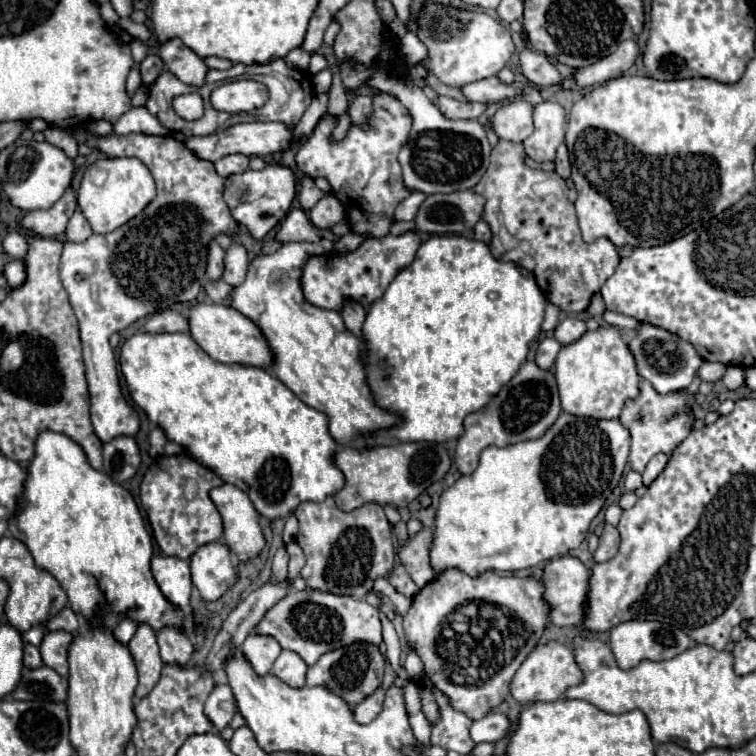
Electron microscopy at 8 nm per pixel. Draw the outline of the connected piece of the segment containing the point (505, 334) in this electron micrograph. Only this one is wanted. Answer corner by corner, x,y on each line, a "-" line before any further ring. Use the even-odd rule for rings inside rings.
434,235
426,243
422,243
414,261
394,277
394,281
388,285
384,297
370,307
364,327
362,327
362,333
366,339
364,361
368,363
370,391
380,407
400,413
404,417
404,425
398,425
388,431
378,431
378,435
382,435
386,439
398,439
398,441
430,441
430,443
446,443
446,441
458,439
464,433
464,417
474,411
480,411
502,389
502,385
506,385
514,377
514,373
524,363
530,347
538,341
544,309
546,309
546,297
538,289
534,275
514,263
498,261
490,253
490,247
486,243
476,241
476,239
458,237
458,235

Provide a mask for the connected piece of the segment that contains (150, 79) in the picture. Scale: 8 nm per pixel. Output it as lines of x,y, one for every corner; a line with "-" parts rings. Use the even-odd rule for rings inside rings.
148,55
144,61
140,61
138,63
138,71
140,71
140,75
142,75
142,83
144,85
152,85
154,83
154,79
158,77
158,73
164,69
164,65
162,65
162,61
160,61
160,57
158,55

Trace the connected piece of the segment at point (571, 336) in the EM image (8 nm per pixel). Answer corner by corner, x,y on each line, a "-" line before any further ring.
566,317
556,327
554,339
562,345
568,345
568,343
574,343
578,337
582,337
584,331
586,331
586,323
580,317

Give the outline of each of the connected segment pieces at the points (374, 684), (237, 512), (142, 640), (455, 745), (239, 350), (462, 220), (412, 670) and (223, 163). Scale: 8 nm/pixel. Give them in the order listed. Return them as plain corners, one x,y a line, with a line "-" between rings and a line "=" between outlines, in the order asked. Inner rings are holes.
350,645
346,649
334,649
330,653
324,653
316,661
316,665
308,667
306,685
308,687
322,685
322,687
330,689
332,693
336,693
338,697
342,697
350,707
356,707
362,699
372,695
382,685
384,667
386,667
386,659
380,655
378,647
374,647
374,645
=
228,483
212,489
210,497
224,521
224,545
236,553
242,563
256,559
266,547
266,539
260,527
260,515
250,497
=
140,625
136,635
132,637
128,645
136,669
138,669
138,687
136,687
136,699
144,699
154,685
160,679
160,671
164,667
160,653
158,653
158,643
154,629
150,625
=
434,689
434,693
436,693
436,701
438,701
438,705
440,705
442,717
440,717
438,725
432,725
432,745
440,745
440,747
444,747
446,751
450,749
450,751
456,751
456,753
462,753
462,755
470,753
470,749
474,747
474,741
470,739
470,733
468,733
468,727
472,725
472,721
470,721
464,713
458,713
458,711
450,709
450,705
448,705
446,697
442,697
442,693
438,693
436,689
=
198,303
190,309
190,335
196,339
196,343
214,359
220,363
238,363
246,367
270,367
274,363
274,353
258,329
254,321
250,321
246,315
238,313
232,307
216,305
216,303
=
472,189
428,195
414,223
424,233
462,233
480,221
482,209
484,199
=
410,652
406,656
403,667
406,669
410,677
413,677
414,675
420,673
424,669
424,665
421,659
414,652
=
226,155
218,161
214,161
214,167
216,167
218,175
230,177
234,173
242,173
248,169
248,157
246,155

